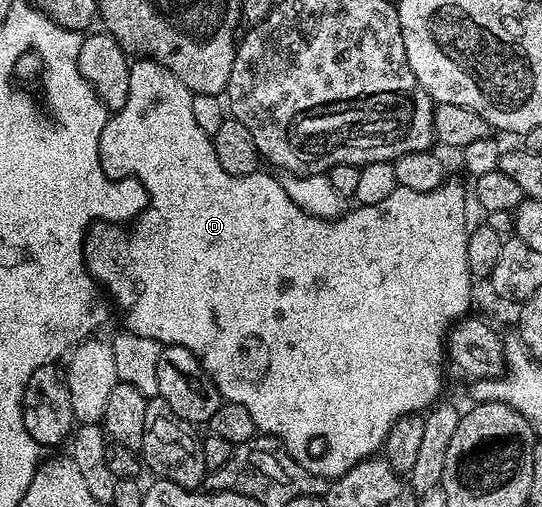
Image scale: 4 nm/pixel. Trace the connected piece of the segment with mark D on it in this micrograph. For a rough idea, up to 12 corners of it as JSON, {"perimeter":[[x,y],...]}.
{"perimeter":[[131,62],[84,264],[335,479],[441,400],[452,179],[311,217]]}

